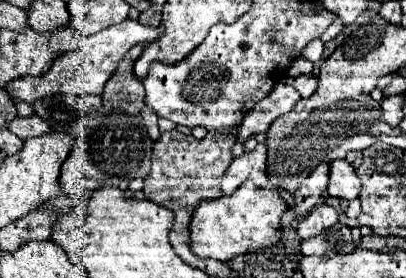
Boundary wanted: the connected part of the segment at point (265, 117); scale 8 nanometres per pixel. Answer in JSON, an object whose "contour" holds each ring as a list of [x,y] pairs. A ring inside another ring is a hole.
{"contour":[[[276,84],[274,92],[266,100],[260,100],[246,116],[244,116],[244,128],[238,132],[238,142],[246,142],[250,136],[256,136],[260,132],[266,132],[270,122],[278,116],[284,116],[292,110],[292,106],[300,100],[300,94],[290,84]]]}

